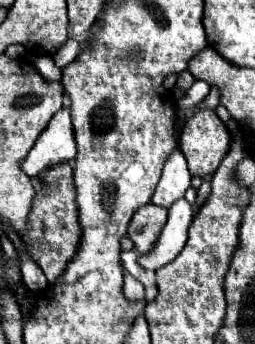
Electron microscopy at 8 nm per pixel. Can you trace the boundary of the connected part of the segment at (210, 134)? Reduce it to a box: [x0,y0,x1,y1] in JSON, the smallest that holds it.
[180,109,230,179]

